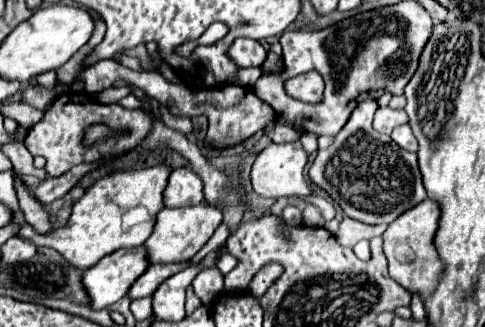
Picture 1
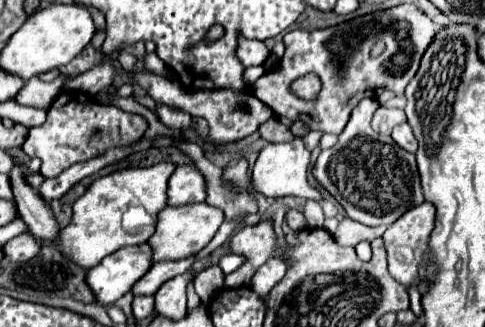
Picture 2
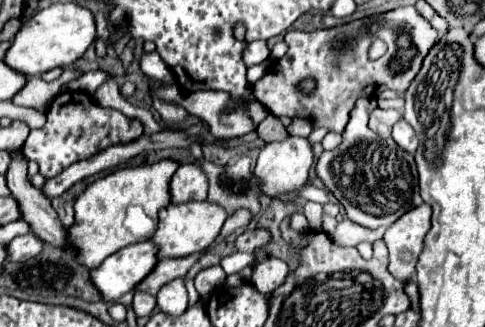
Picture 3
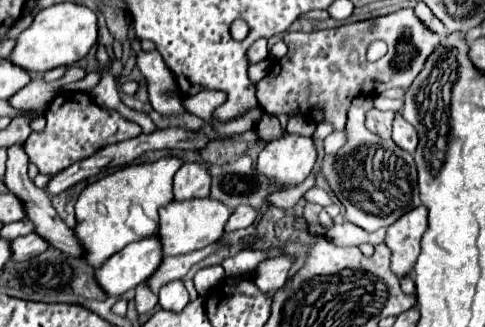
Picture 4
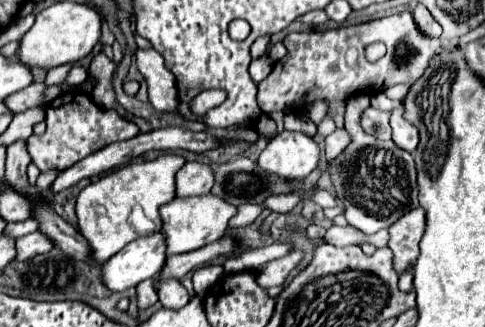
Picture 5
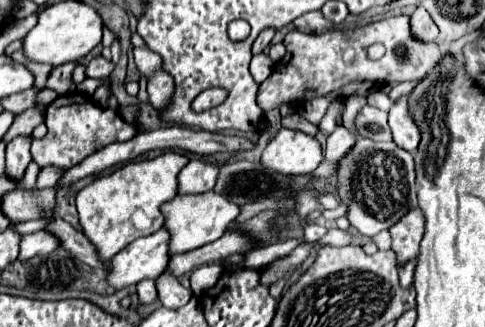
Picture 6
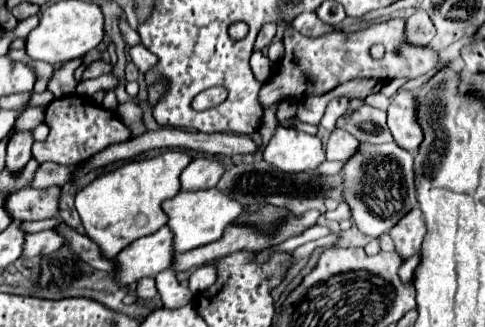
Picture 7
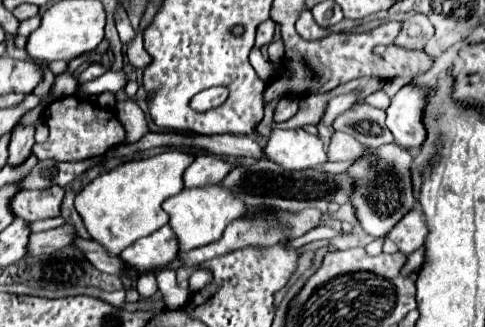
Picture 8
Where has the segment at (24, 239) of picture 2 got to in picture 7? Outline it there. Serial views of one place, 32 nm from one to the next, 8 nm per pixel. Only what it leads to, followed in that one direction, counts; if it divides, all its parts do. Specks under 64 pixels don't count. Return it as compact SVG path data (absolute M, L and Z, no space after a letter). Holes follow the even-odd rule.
M44 230L38 234L28 234L24 242L24 258L52 254L66 244L64 236L58 230Z

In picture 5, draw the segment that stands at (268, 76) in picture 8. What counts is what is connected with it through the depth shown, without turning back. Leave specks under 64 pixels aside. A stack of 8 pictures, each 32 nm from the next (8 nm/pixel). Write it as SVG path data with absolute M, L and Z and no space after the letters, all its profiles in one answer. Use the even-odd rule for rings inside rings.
M260 56L260 58L252 60L252 64L250 64L250 76L252 76L252 80L256 84L262 82L270 72L272 72L272 60L270 60L270 56Z

